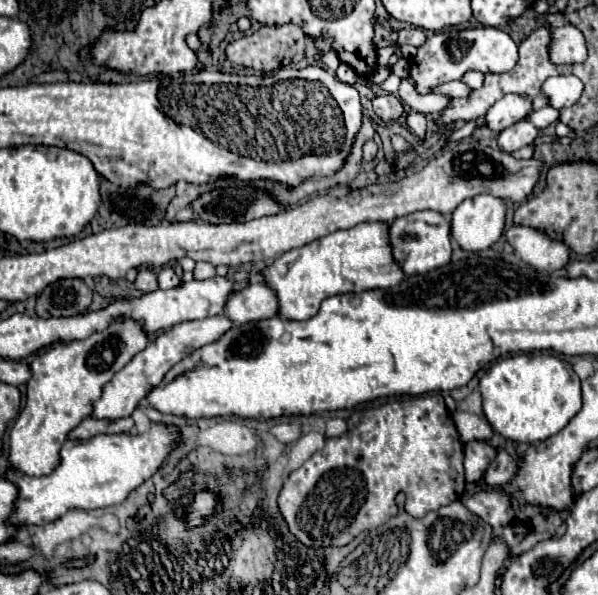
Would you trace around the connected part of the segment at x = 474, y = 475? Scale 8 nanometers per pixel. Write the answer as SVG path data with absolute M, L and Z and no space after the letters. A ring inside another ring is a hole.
M472 440L464 448L464 468L466 468L466 480L476 482L482 478L484 470L488 468L488 462L492 462L496 456L496 450L482 442L482 440Z

